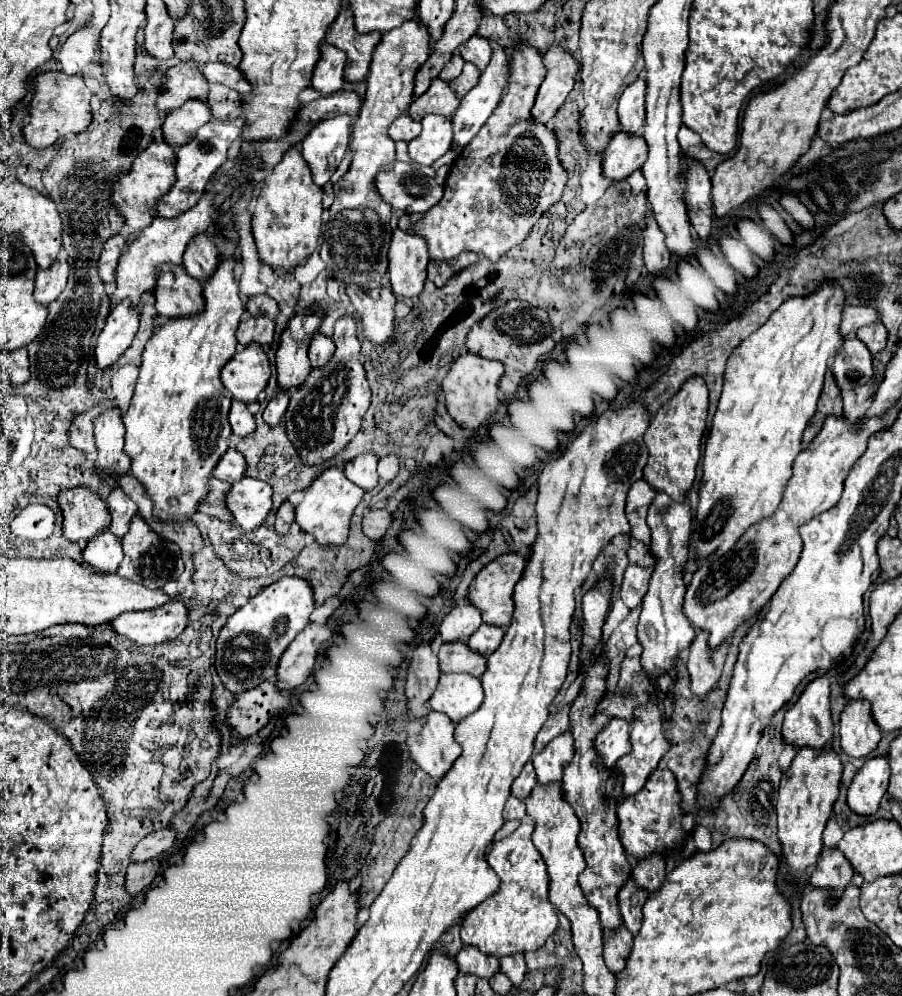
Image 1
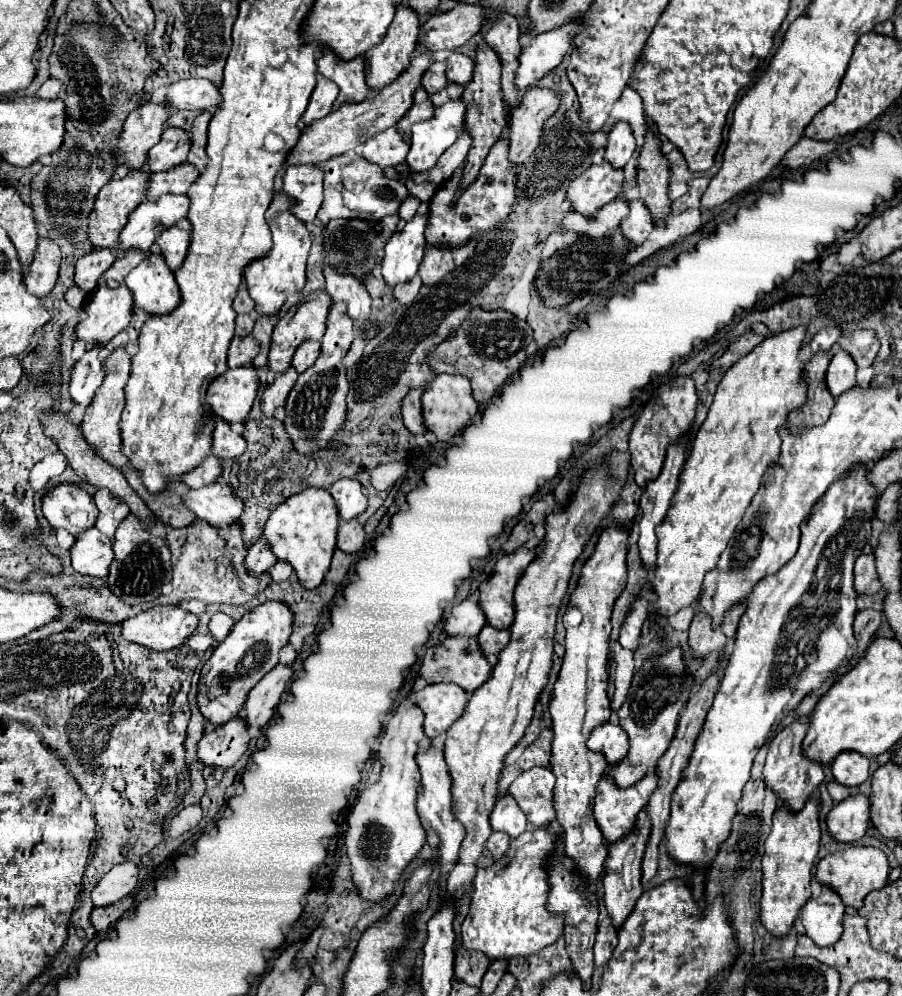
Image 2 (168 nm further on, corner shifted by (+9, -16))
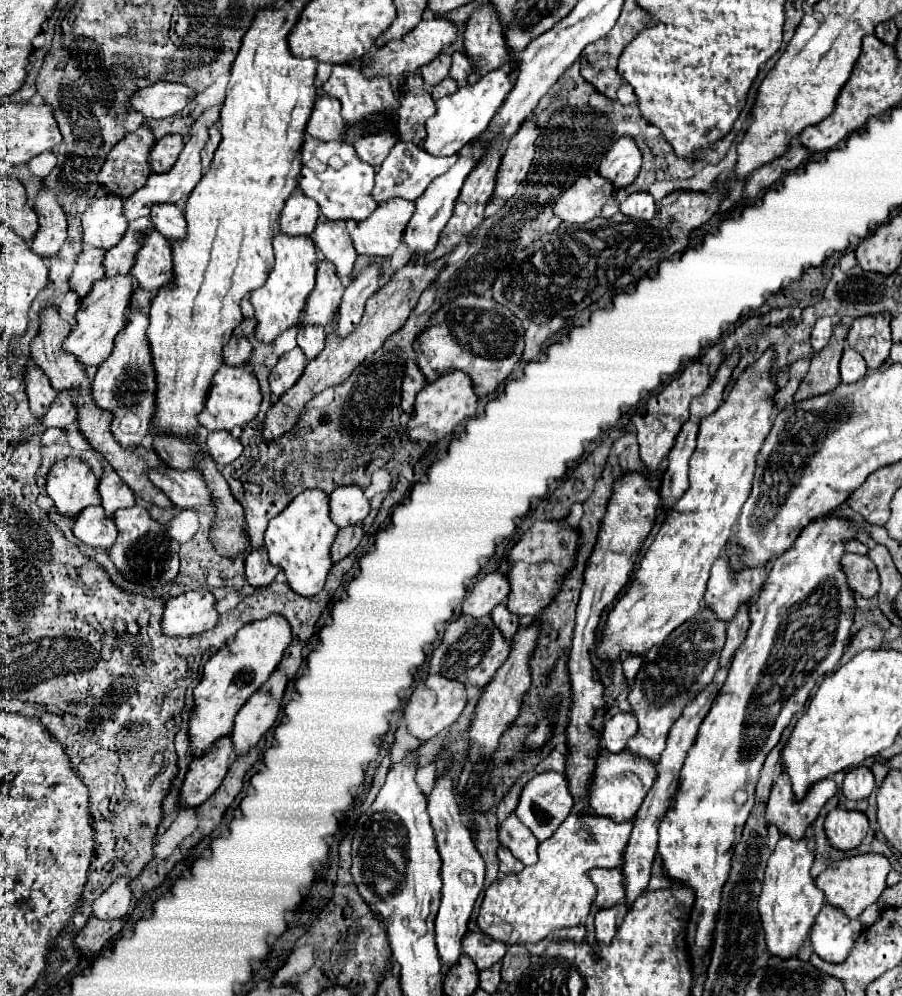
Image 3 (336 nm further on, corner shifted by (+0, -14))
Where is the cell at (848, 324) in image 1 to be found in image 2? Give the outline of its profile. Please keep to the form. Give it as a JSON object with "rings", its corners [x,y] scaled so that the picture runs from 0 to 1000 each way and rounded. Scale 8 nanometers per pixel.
{"rings":[[[909,329],[905,333],[905,337],[898,341],[898,351],[900,353],[909,353],[909,351],[920,351],[929,339],[933,337],[933,333],[929,329]]]}

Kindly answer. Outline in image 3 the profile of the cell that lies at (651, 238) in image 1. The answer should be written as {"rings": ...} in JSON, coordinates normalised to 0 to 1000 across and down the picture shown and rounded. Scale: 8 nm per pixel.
{"rings":[[[702,193],[693,203],[686,205],[688,215],[708,221],[724,221],[726,219],[726,201],[720,193]]]}

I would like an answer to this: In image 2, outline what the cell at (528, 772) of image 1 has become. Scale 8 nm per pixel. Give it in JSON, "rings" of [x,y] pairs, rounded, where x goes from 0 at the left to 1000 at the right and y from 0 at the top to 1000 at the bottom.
{"rings":[[[561,797],[550,805],[543,817],[543,829],[548,835],[559,835],[565,841],[572,841],[583,833],[583,819],[572,809],[572,803]]]}

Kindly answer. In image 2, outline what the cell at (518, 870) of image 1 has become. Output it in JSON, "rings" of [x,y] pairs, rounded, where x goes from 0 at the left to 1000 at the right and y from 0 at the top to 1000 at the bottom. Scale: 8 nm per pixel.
{"rings":[[[596,831],[570,841],[554,865],[530,873],[521,916],[512,928],[512,948],[517,952],[534,954],[543,964],[565,964],[574,958],[594,958],[623,940],[625,920],[605,914],[608,878],[603,876],[603,863],[608,863],[608,855],[614,853],[616,843],[612,843],[612,835]]]}

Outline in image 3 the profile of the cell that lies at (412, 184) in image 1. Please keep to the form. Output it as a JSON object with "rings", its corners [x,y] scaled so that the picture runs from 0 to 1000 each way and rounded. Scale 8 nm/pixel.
{"rings":[[[338,137],[338,147],[334,149],[336,165],[331,175],[331,189],[336,195],[347,199],[356,207],[356,215],[365,221],[394,221],[402,223],[420,207],[414,201],[414,167],[400,163],[396,153],[385,143],[354,143],[347,137]]]}

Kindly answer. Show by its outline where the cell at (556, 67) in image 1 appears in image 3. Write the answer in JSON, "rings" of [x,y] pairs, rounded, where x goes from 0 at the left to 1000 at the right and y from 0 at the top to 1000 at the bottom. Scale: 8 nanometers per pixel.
{"rings":[[[586,116],[578,124],[573,135],[567,139],[567,143],[560,145],[547,199],[564,201],[573,193],[575,185],[582,181],[586,173],[589,161],[593,157],[593,141],[598,139],[598,135],[600,131],[595,127],[595,118]]]}

